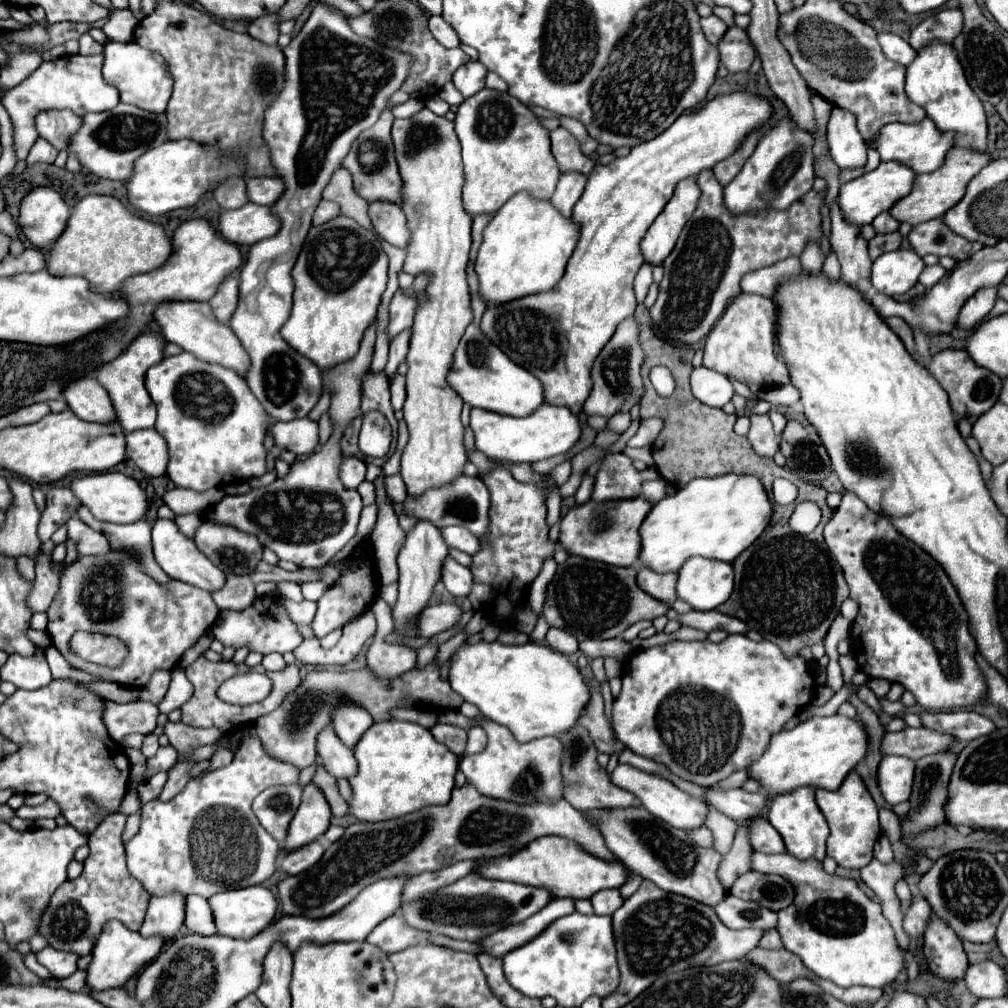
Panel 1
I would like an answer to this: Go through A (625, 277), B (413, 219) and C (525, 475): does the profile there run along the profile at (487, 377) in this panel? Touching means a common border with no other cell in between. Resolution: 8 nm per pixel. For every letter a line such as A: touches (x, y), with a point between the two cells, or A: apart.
A: touches (513, 360)
B: touches (450, 367)
C: apart

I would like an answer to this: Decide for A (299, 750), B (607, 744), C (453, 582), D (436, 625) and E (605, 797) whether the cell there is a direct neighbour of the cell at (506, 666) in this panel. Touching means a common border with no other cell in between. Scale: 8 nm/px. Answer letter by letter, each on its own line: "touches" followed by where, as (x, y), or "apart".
A: touches (454, 691)
B: touches (586, 702)
C: apart
D: apart
E: touches (566, 729)

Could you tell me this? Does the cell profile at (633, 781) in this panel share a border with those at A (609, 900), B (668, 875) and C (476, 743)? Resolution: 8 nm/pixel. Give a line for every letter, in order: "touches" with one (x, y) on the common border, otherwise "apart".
A: apart
B: touches (660, 819)
C: apart

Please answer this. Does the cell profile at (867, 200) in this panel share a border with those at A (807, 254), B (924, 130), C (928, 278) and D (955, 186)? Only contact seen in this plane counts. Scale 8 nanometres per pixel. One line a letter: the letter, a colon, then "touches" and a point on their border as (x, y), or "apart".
A: apart
B: touches (901, 162)
C: apart
D: touches (905, 196)

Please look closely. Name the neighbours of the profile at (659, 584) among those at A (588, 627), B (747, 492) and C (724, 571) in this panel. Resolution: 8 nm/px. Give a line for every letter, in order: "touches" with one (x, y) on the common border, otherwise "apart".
A: touches (646, 591)
B: touches (655, 570)
C: touches (676, 584)

